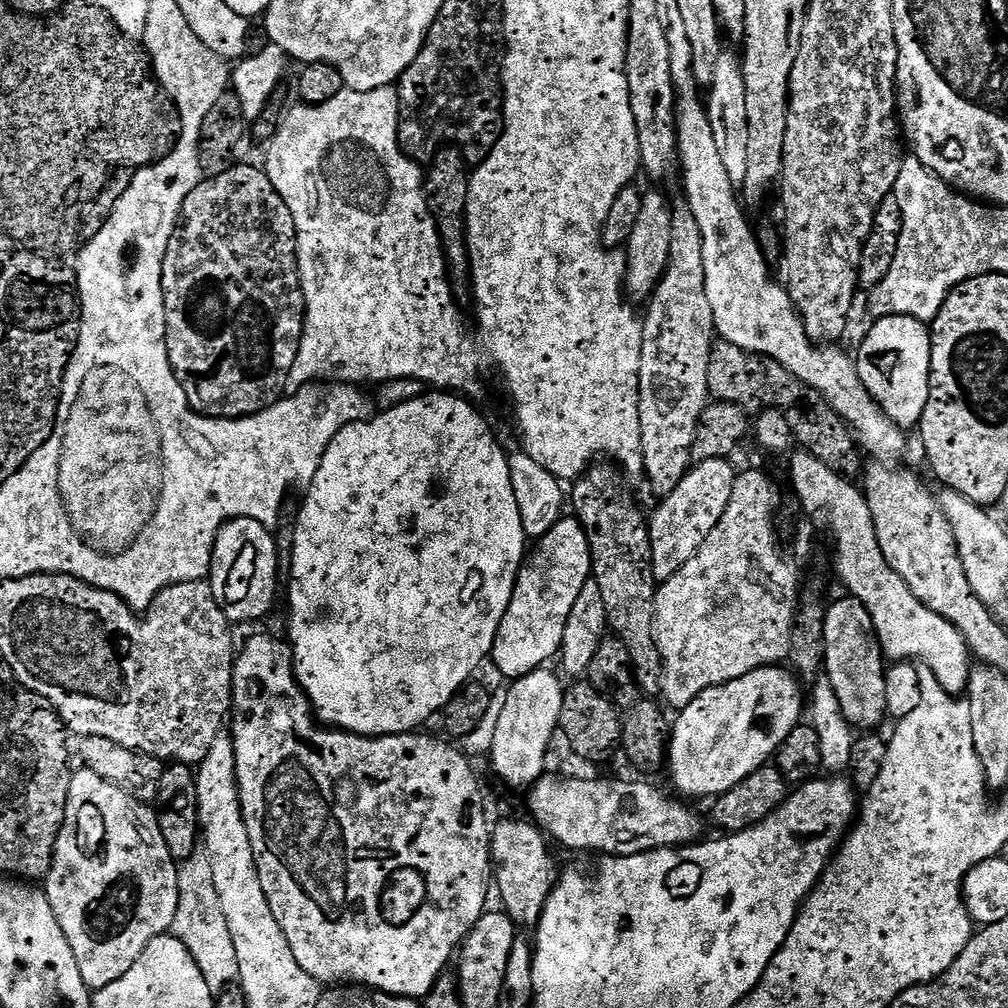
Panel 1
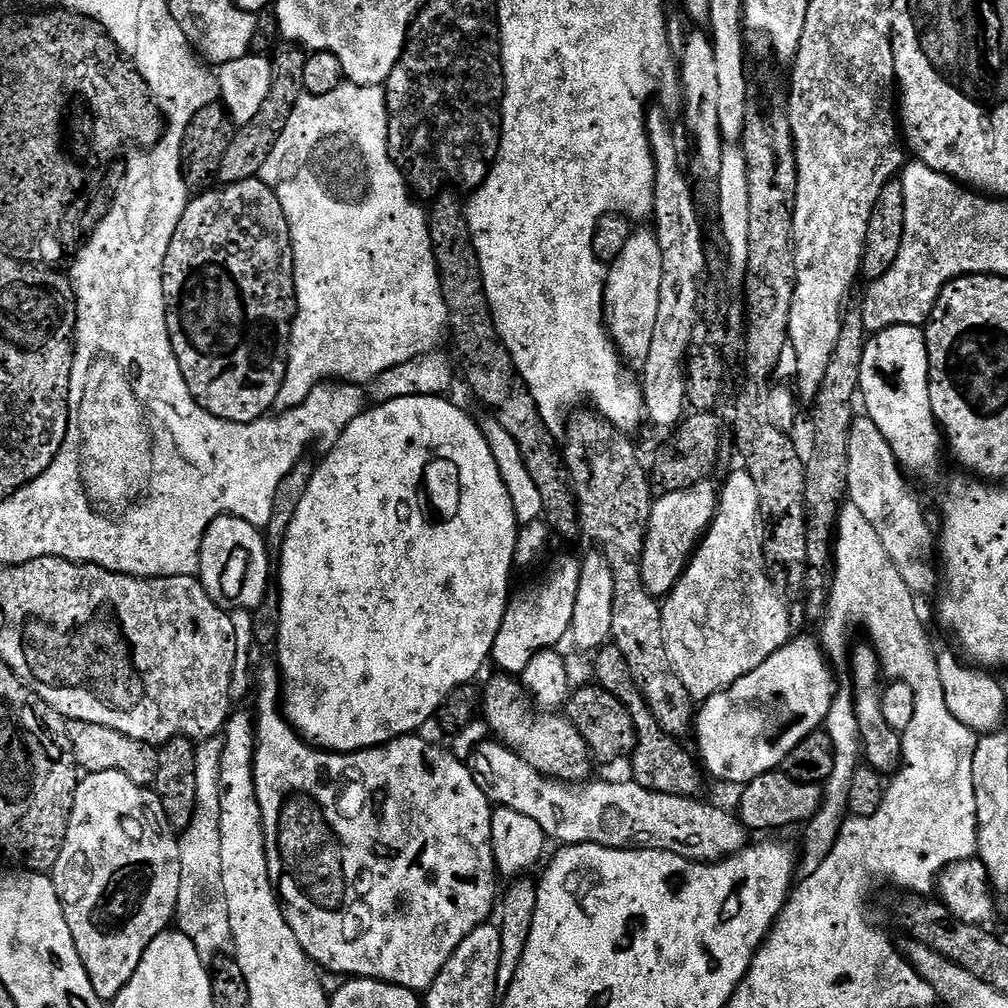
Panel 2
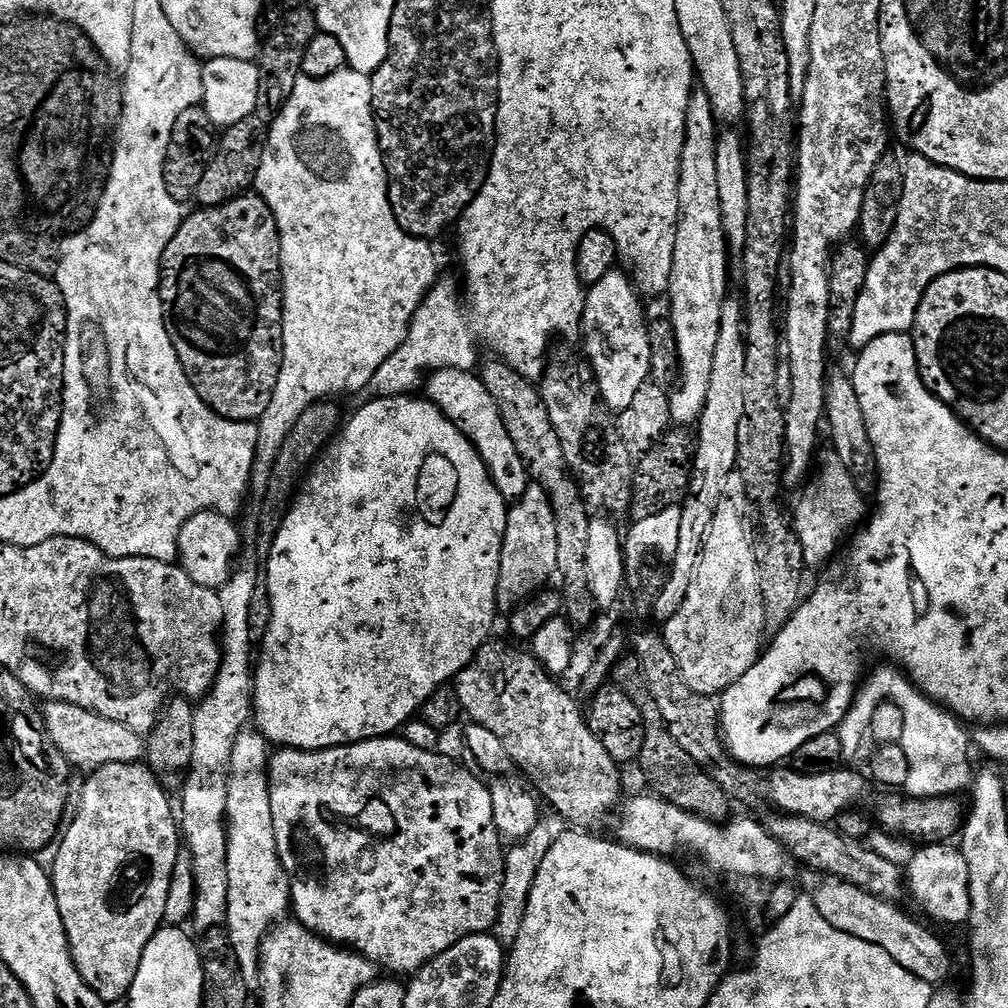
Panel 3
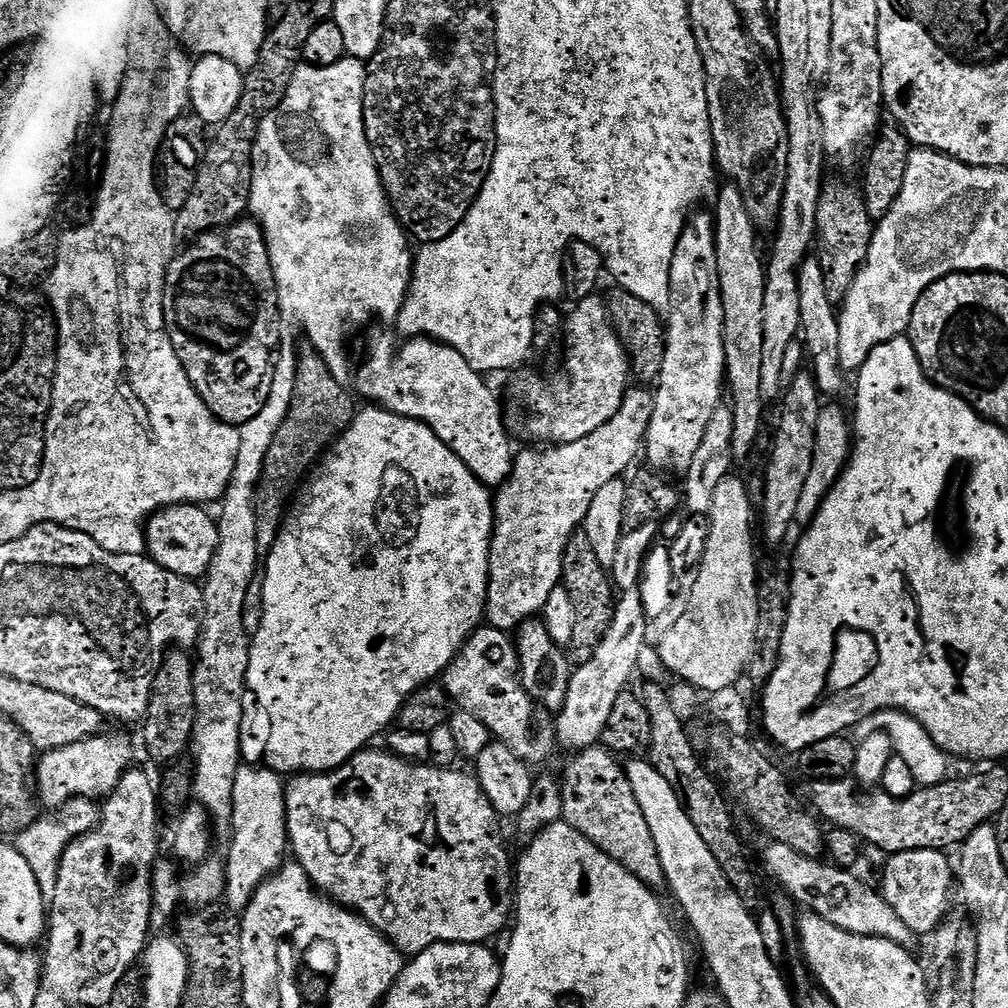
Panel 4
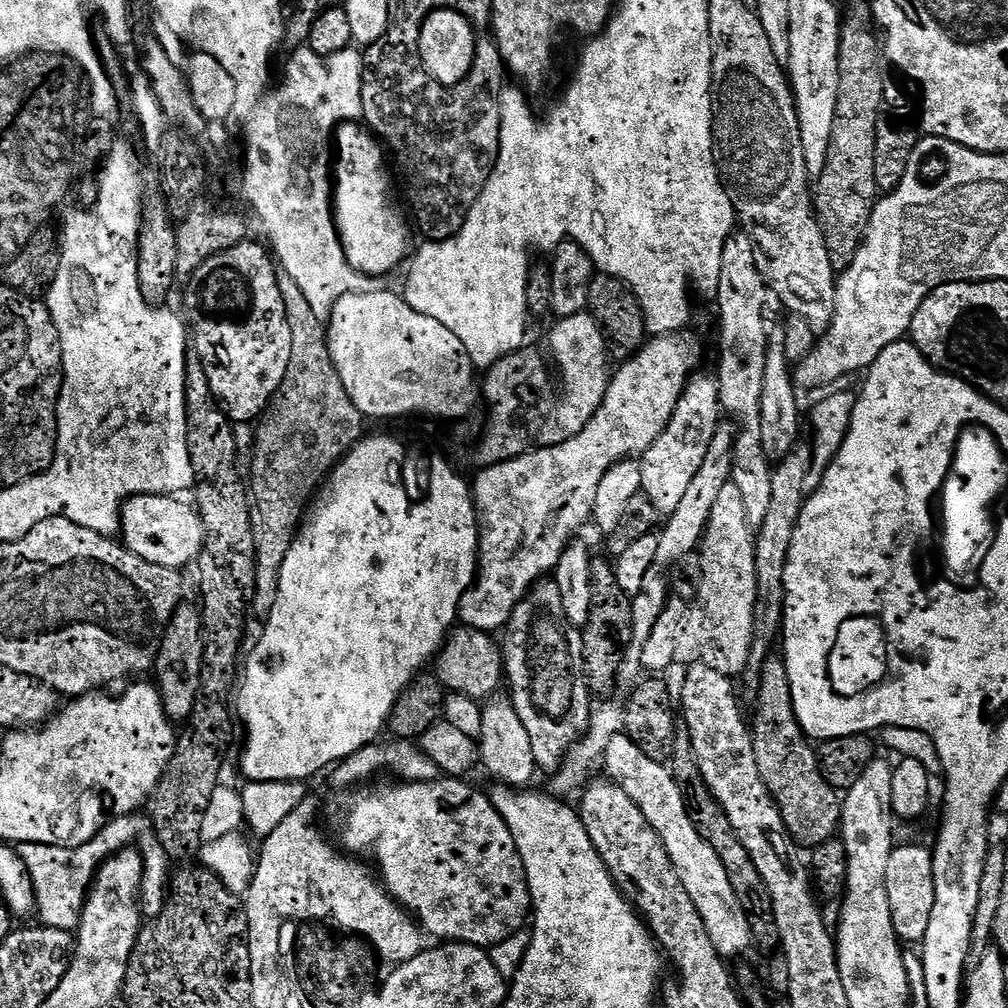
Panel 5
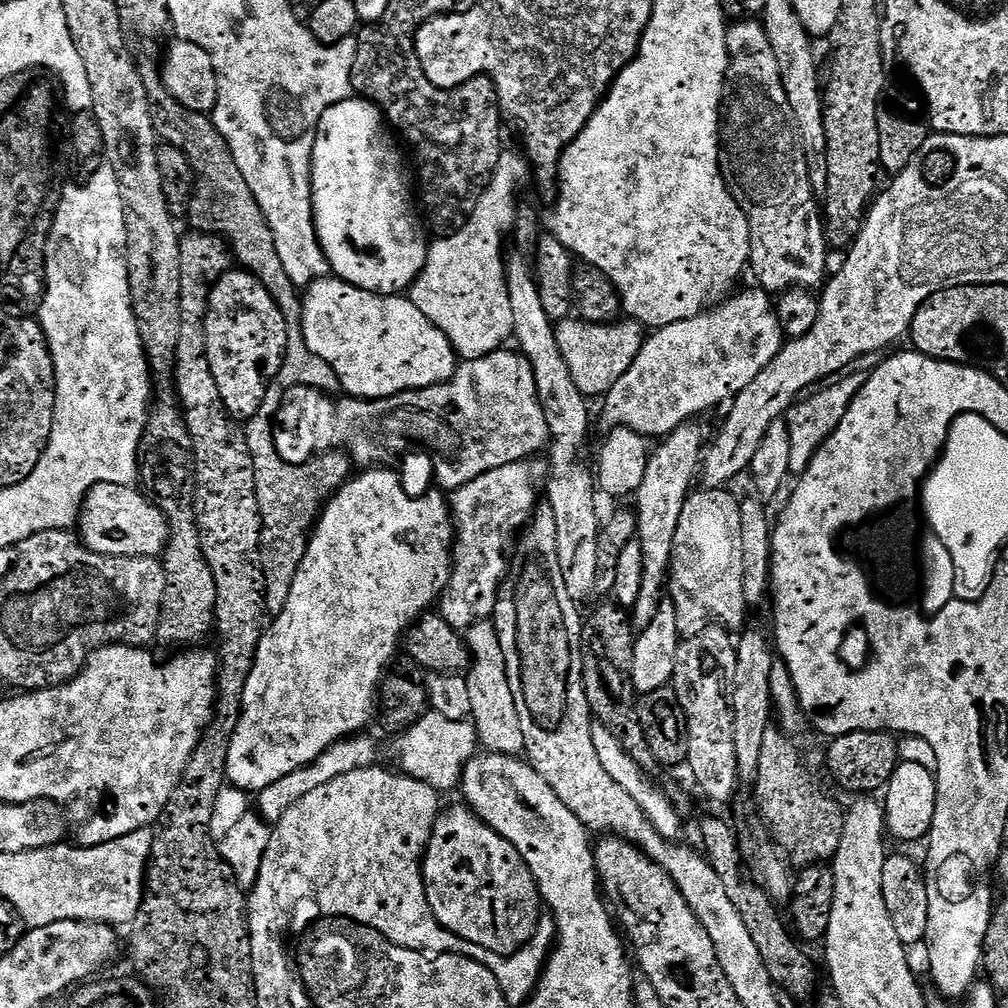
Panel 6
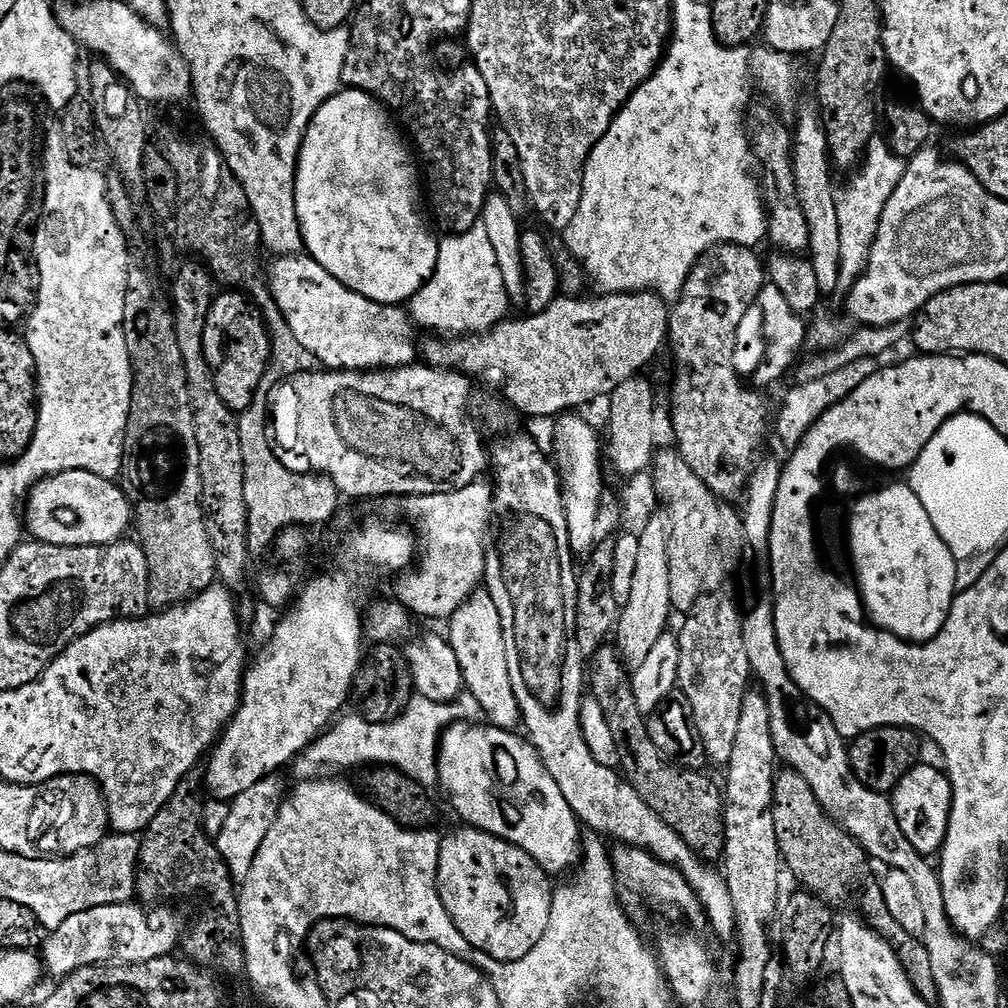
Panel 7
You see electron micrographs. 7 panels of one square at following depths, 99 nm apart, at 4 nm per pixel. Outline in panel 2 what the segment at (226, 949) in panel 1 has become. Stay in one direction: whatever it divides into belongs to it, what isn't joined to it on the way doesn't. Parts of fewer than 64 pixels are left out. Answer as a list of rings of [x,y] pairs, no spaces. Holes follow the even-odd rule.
[[[213,738],[203,741],[196,749],[196,815],[187,828],[179,833],[180,885],[174,917],[175,927],[190,938],[205,958],[216,956],[232,942],[230,914],[222,890],[220,858],[220,750],[222,744]]]

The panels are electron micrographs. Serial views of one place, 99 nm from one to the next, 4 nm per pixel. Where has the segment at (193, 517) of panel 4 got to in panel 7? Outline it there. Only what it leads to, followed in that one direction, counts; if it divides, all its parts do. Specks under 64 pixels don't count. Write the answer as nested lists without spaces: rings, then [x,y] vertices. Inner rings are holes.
[[[66,470],[57,476],[48,476],[32,487],[26,497],[26,528],[32,531],[33,541],[50,546],[94,546],[119,544],[134,524],[134,504],[119,488],[116,480],[107,480],[86,470]]]

